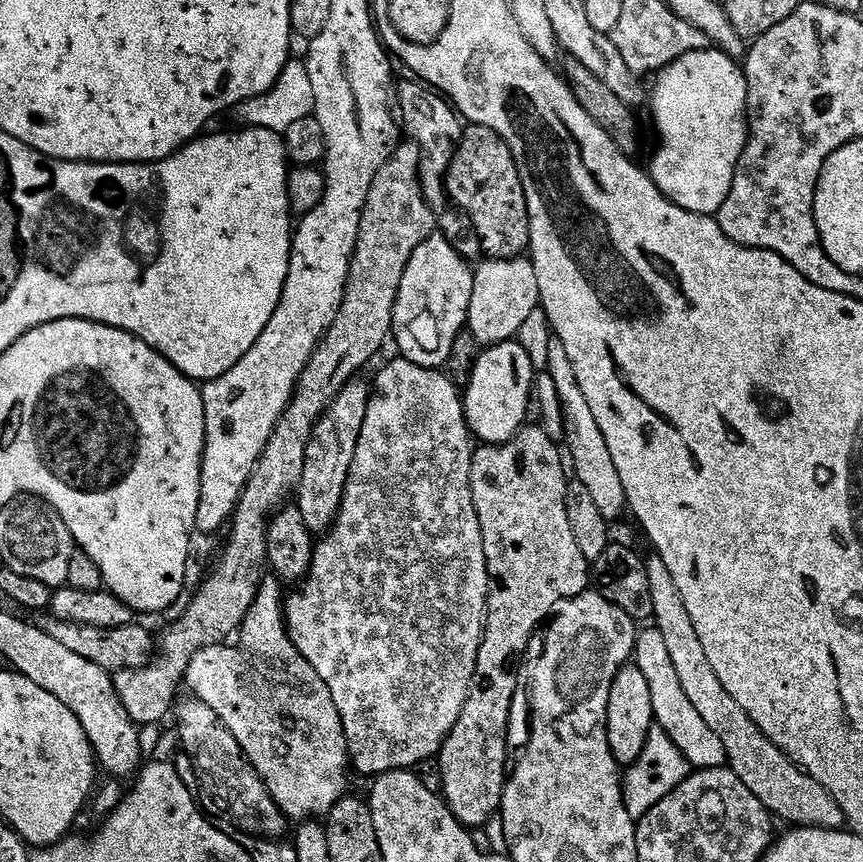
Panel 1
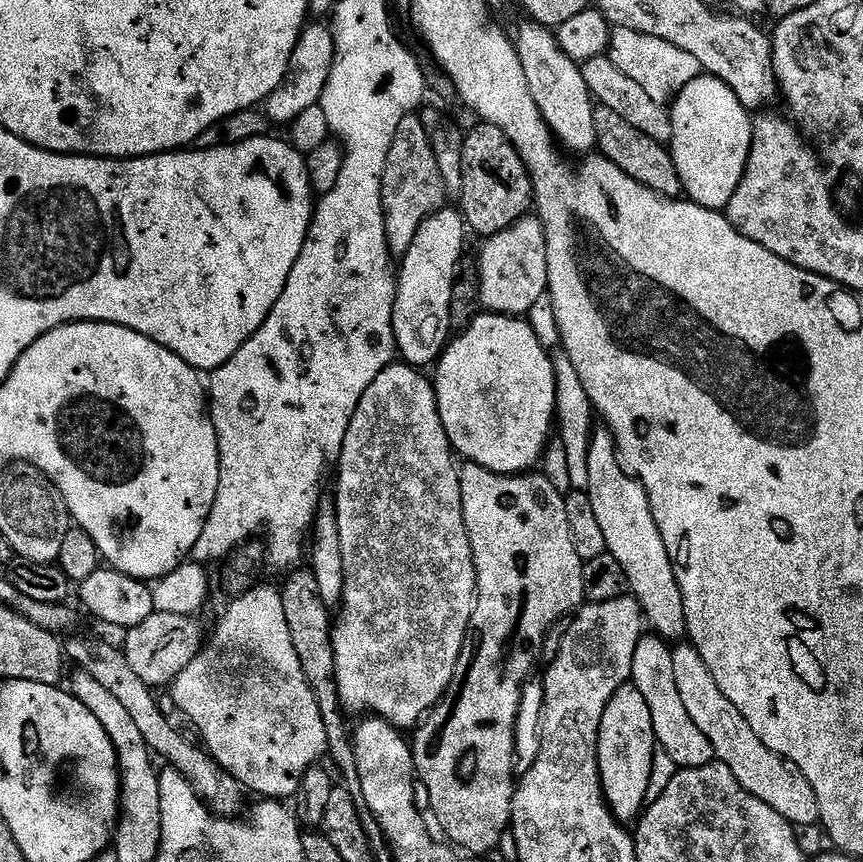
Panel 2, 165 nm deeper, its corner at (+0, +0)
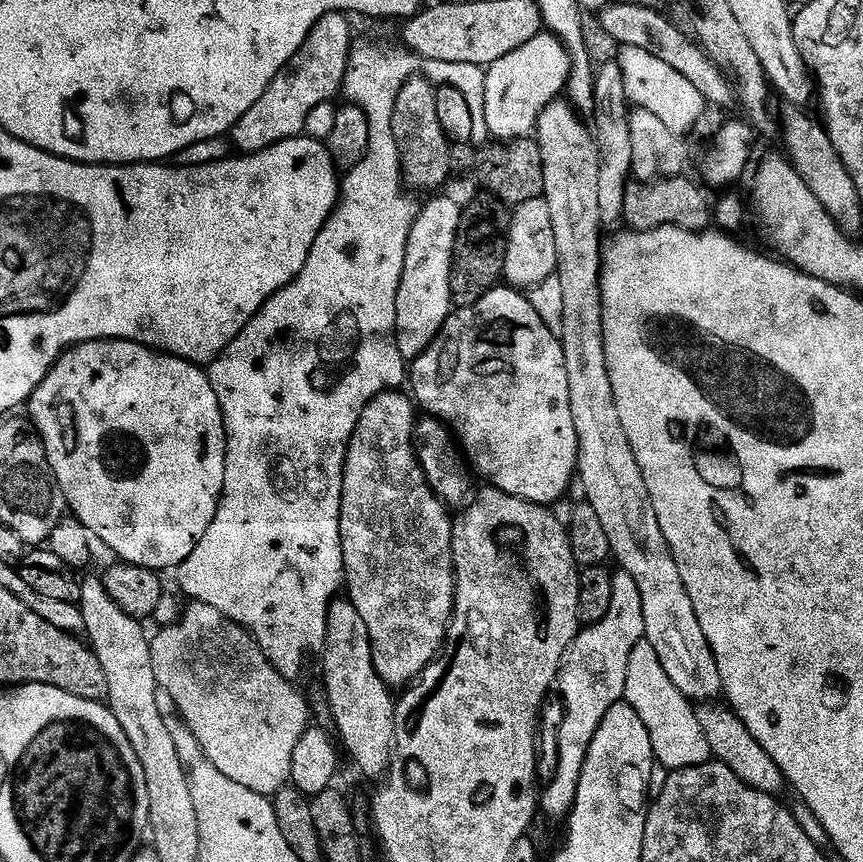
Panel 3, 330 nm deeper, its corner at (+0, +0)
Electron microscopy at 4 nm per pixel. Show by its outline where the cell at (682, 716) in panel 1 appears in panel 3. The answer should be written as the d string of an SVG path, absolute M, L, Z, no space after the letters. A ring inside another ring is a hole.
M646 639L640 640L638 646L634 646L634 654L630 654L630 666L626 666L624 700L634 706L634 714L642 718L642 726L646 726L650 734L652 755L665 768L693 768L713 759L710 742L706 742L706 734L693 701L684 697L682 690L670 682L666 670L662 670L662 662L658 662L658 650L654 650Z

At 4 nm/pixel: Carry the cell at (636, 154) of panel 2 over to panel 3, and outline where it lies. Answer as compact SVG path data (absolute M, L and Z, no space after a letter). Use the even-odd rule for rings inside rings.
M683 175L647 186L639 182L633 183L626 194L623 223L634 232L653 232L656 228L666 226L691 232L705 231L713 223L714 212L710 207L710 200L708 204L704 197L705 189L688 179L687 175Z

